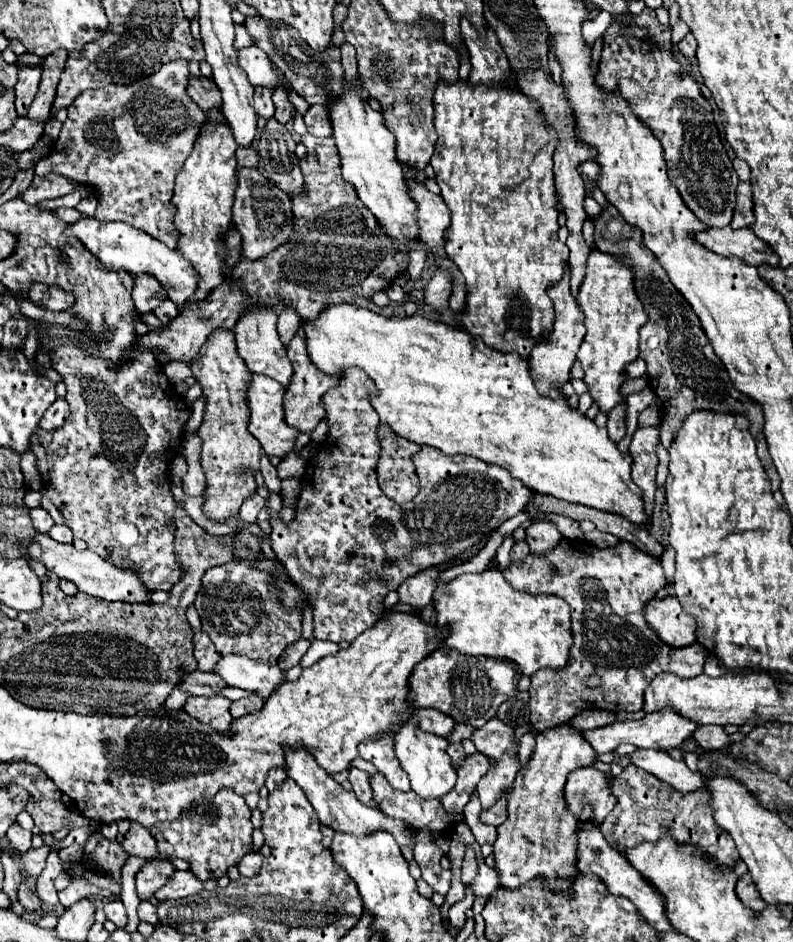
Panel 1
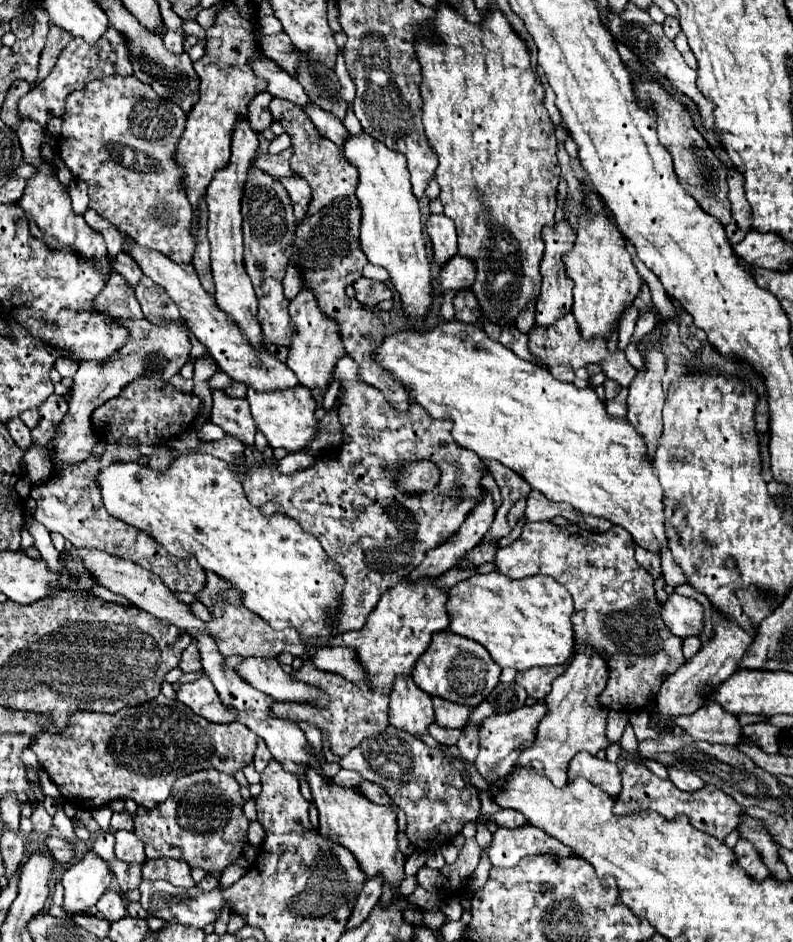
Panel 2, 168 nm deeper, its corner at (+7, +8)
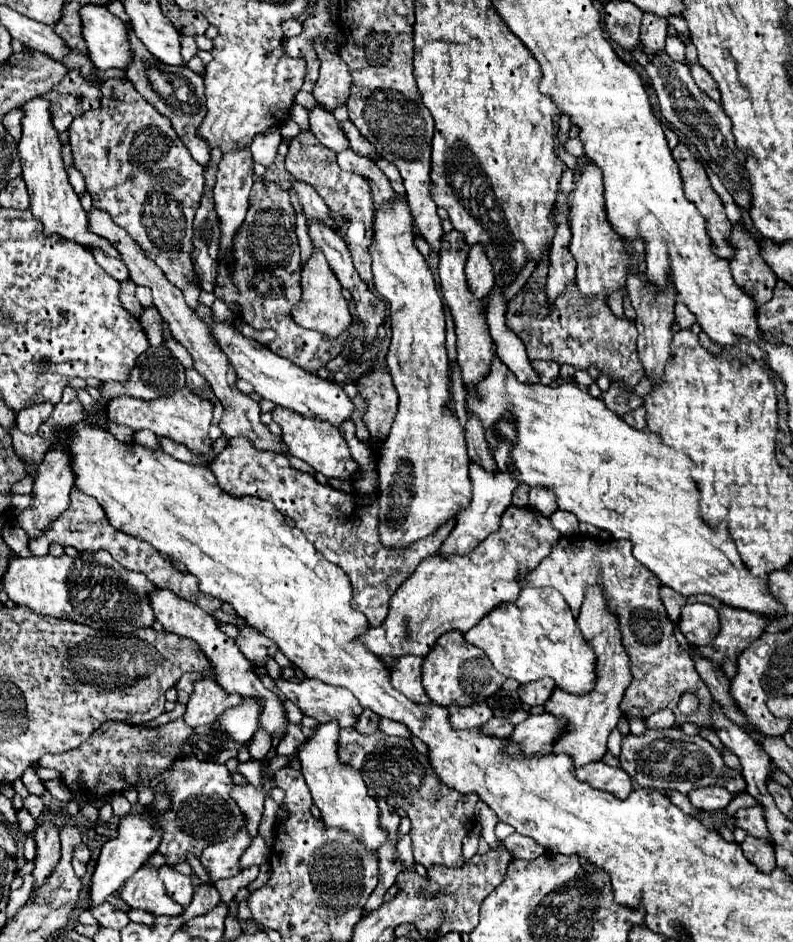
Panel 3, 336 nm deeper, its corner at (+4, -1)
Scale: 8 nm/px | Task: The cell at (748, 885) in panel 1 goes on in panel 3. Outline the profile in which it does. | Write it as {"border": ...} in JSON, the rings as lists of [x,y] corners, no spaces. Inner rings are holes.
{"border":[[[746,836],[746,840],[740,844],[744,856],[758,866],[758,870],[762,872],[772,872],[776,868],[776,860],[774,860],[774,850],[772,844],[768,840],[760,840],[754,836]]]}

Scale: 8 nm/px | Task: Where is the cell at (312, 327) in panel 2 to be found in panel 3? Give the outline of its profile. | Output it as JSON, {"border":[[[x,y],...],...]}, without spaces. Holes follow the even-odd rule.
{"border":[[[314,248],[314,254],[302,264],[302,300],[292,308],[290,316],[298,326],[318,330],[332,338],[336,338],[342,330],[346,330],[352,324],[348,302],[342,296],[342,286],[318,248]]]}

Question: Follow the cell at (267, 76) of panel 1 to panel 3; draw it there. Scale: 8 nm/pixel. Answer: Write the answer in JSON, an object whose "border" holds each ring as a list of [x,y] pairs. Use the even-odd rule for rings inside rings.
{"border":[[[316,106],[312,112],[310,112],[310,126],[312,126],[312,134],[330,150],[334,152],[342,152],[342,150],[348,150],[350,144],[348,144],[348,138],[346,134],[342,132],[338,120],[322,110],[320,106]]]}

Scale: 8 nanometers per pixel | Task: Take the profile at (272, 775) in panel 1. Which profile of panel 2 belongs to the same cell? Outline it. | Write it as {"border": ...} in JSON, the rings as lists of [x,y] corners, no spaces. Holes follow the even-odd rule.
{"border":[[[259,739],[259,743],[257,743],[257,751],[255,751],[255,761],[253,761],[255,769],[257,769],[259,773],[263,773],[265,765],[267,765],[271,759],[273,759],[273,755],[269,755],[269,751],[267,751],[267,747],[265,747],[265,741]]]}

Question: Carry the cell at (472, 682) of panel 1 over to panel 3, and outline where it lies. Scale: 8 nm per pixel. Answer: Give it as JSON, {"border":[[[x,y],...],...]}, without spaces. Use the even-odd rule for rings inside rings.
{"border":[[[456,630],[442,634],[434,650],[424,658],[422,664],[422,686],[428,698],[438,706],[452,706],[456,702],[460,706],[468,706],[480,702],[500,688],[502,680],[494,682],[494,678],[498,678],[498,672],[494,670],[492,662],[484,656],[480,648],[468,644],[464,640],[464,634]]]}

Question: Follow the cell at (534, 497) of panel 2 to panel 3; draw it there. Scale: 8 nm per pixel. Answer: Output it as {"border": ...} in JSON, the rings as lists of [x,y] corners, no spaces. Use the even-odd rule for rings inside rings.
{"border":[[[532,488],[530,490],[530,504],[536,510],[540,510],[540,514],[544,514],[544,516],[550,516],[552,512],[558,510],[556,494],[554,492],[548,492],[546,488]]]}

